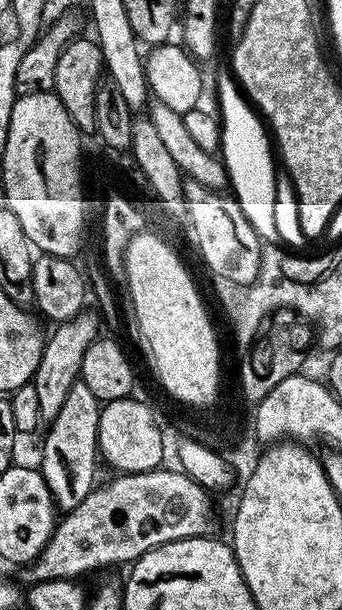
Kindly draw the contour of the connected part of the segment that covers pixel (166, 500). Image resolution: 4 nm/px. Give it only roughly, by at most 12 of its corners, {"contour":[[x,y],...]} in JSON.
{"contour":[[168,466],[94,487],[25,585],[128,566],[209,531],[213,497]]}

